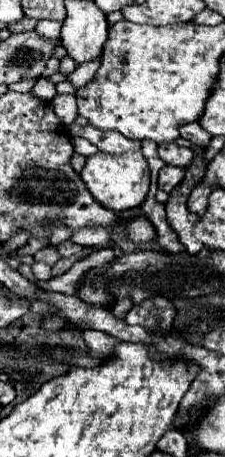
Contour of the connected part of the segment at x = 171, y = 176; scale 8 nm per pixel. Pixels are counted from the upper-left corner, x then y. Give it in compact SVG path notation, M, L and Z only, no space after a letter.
M165 165L161 171L159 171L159 189L163 189L165 193L171 193L173 187L177 187L185 177L185 169L183 167L171 167L171 165Z

